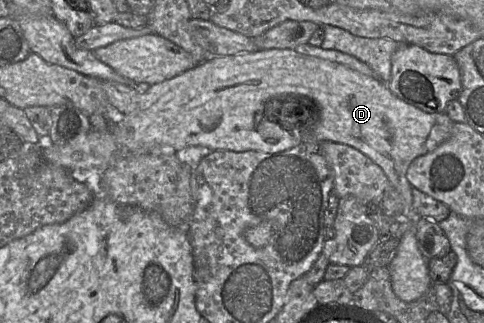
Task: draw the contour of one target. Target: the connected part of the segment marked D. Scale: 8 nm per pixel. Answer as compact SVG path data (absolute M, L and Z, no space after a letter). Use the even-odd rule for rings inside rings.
M266 49L236 55L207 57L194 68L161 83L142 87L141 90L138 107L128 114L121 113L120 120L111 131L101 132L91 129L82 138L77 138L67 144L52 144L41 149L42 157L47 162L68 171L88 168L106 170L118 157L145 153L174 154L187 146L204 146L212 151L256 150L279 153L304 141L349 145L376 163L387 176L390 186L395 188L402 197L404 211L401 219L409 222L409 228L399 239L397 253L388 265L395 295L405 302L411 302L422 297L431 287L433 282L428 269L428 260L420 252L416 237L417 219L420 217L413 211L413 187L406 173L415 158L433 151L450 137L454 122L445 112L424 112L395 96L387 83L379 78L369 77L337 62L303 55L292 49ZM271 97L288 100L293 97L309 101L311 113L313 113L311 104L316 109L317 122L307 132L289 129L288 138L283 140L283 145L272 146L265 142L256 130L264 111L260 109L260 106Z

